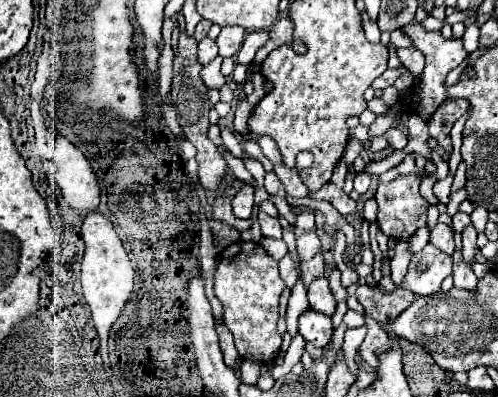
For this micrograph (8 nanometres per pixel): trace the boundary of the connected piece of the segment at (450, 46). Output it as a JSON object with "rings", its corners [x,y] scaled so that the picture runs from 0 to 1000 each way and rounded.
{"rings":[[[827,55],[823,65],[815,65],[815,86],[827,96],[831,116],[851,136],[855,166],[851,166],[851,181],[847,181],[847,212],[843,212],[835,227],[827,227],[827,242],[823,242],[819,252],[811,252],[807,262],[811,262],[811,272],[815,272],[819,282],[831,277],[831,272],[819,272],[819,267],[847,267],[847,272],[843,272],[843,287],[847,287],[851,302],[859,302],[863,287],[900,247],[900,242],[896,242],[896,227],[892,227],[892,202],[896,202],[900,181],[904,181],[908,171],[916,171],[920,161],[928,161],[940,136],[936,136],[932,116],[928,116],[928,101],[920,101],[920,96],[896,101],[884,81],[855,81],[855,76],[851,76],[843,60],[835,60],[835,55]]]}

